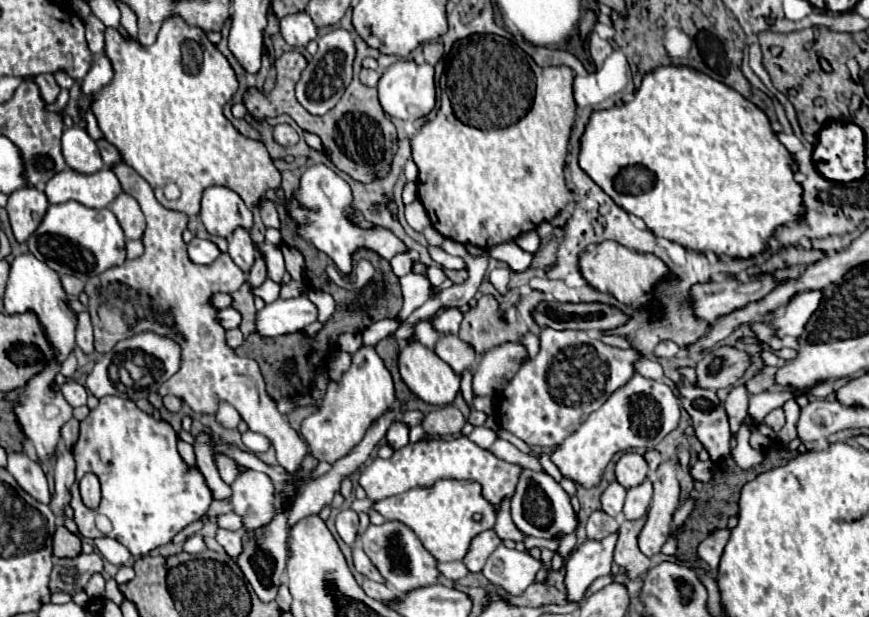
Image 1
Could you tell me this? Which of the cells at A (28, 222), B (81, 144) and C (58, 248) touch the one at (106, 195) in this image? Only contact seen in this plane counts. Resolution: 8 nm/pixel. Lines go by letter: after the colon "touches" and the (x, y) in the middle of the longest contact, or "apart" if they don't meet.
A: touches (46, 197)
B: touches (85, 172)
C: touches (80, 204)

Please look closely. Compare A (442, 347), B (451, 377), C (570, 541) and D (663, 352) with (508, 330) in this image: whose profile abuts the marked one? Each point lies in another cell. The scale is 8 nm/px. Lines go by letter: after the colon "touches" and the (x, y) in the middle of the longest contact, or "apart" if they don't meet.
A: touches (468, 344)
B: apart
C: apart
D: apart

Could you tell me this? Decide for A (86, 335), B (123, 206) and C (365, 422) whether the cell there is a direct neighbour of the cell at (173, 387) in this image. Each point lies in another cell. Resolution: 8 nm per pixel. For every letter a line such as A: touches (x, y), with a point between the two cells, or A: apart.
A: touches (93, 338)
B: touches (140, 210)
C: touches (305, 442)

